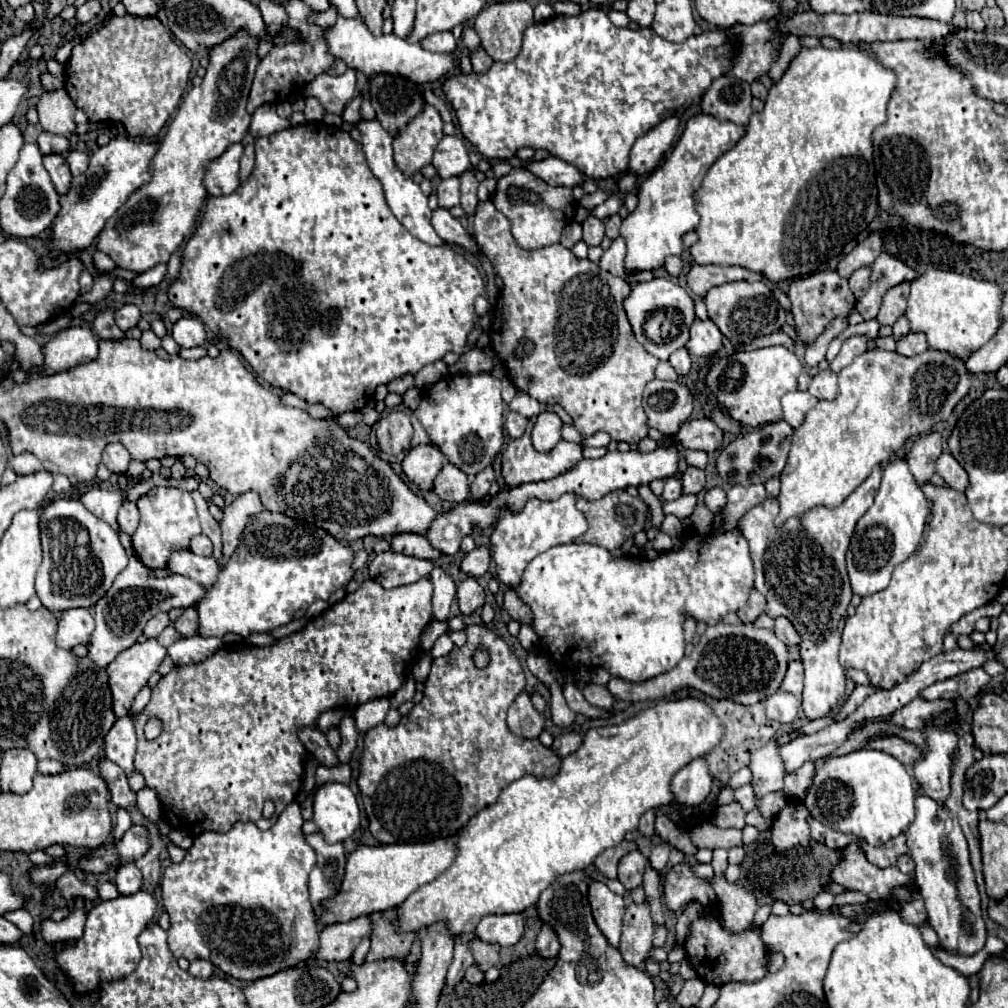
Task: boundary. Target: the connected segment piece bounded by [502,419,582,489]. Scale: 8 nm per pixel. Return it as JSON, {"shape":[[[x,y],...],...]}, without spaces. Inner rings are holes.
{"shape":[[[528,419],[529,426],[527,427],[524,437],[514,439],[504,455],[502,455],[502,479],[504,479],[504,487],[512,489],[512,487],[520,487],[524,483],[538,483],[538,481],[548,481],[554,479],[558,475],[562,475],[570,465],[574,465],[576,461],[582,459],[582,445],[578,443],[568,443],[568,441],[560,441],[552,451],[548,453],[540,453],[534,449],[532,445],[531,432],[533,423]]]}

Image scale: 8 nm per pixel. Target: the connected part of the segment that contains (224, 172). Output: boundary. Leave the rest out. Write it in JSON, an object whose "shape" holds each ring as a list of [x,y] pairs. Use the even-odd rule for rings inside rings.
{"shape":[[[242,143],[230,145],[222,157],[208,165],[204,185],[214,197],[230,195],[240,185],[240,157],[244,153]]]}

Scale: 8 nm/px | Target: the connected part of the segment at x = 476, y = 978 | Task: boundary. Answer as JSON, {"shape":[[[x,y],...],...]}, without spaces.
{"shape":[[[470,965],[468,969],[466,969],[466,973],[464,973],[464,981],[468,981],[468,983],[472,983],[472,985],[478,985],[478,983],[482,983],[484,981],[484,971],[480,969],[480,965]]]}

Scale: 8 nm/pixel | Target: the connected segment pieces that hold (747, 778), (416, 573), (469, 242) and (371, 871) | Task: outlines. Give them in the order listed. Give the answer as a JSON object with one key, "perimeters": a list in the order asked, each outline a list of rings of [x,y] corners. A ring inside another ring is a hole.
{"perimeters":[[[[741,769],[740,771],[734,773],[728,782],[728,786],[732,789],[741,787],[742,785],[751,783],[752,773],[750,769]]],[[[378,553],[370,561],[370,577],[384,589],[394,589],[402,585],[416,583],[420,579],[430,579],[434,563],[428,559],[408,557],[402,553]]],[[[438,207],[434,213],[432,213],[432,227],[434,231],[450,245],[460,245],[472,253],[480,253],[474,237],[470,237],[466,233],[466,229],[462,227],[462,223],[448,211],[448,209],[442,209]]],[[[460,835],[430,841],[430,843],[394,843],[394,845],[376,845],[376,847],[358,847],[346,863],[346,877],[342,889],[334,901],[328,903],[328,913],[320,923],[352,921],[364,913],[386,911],[404,903],[418,887],[430,883],[440,873],[444,873],[456,859]]]]}

